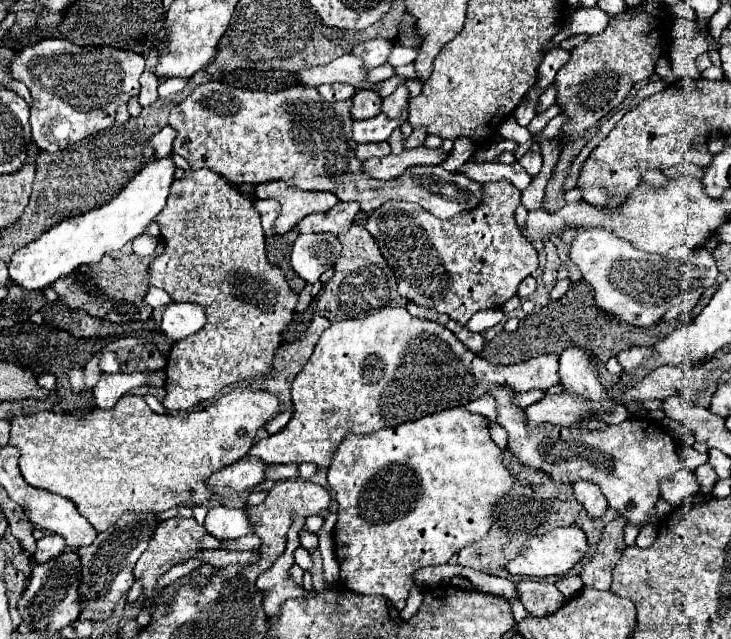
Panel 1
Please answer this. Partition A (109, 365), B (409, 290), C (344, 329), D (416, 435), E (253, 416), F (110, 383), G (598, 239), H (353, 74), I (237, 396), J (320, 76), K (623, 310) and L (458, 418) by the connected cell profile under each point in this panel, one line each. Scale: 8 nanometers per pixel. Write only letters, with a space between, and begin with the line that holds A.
A
B
C
D L
E I
F
G K
H J

